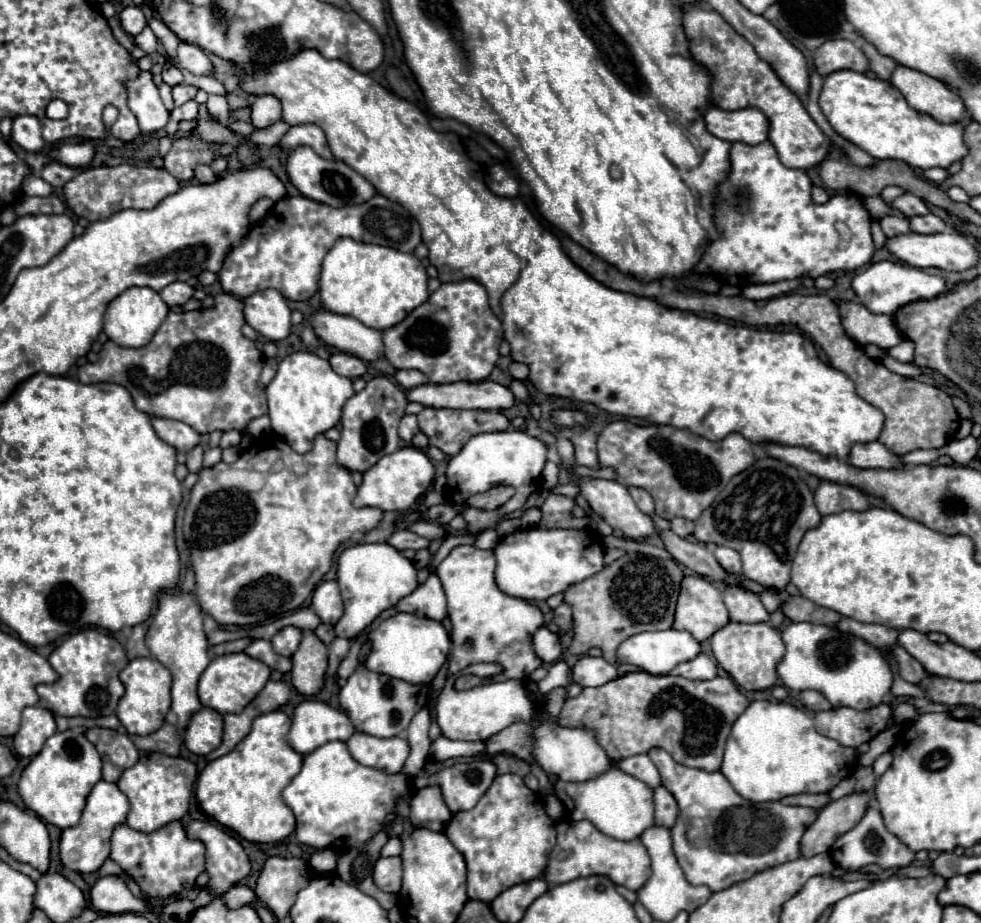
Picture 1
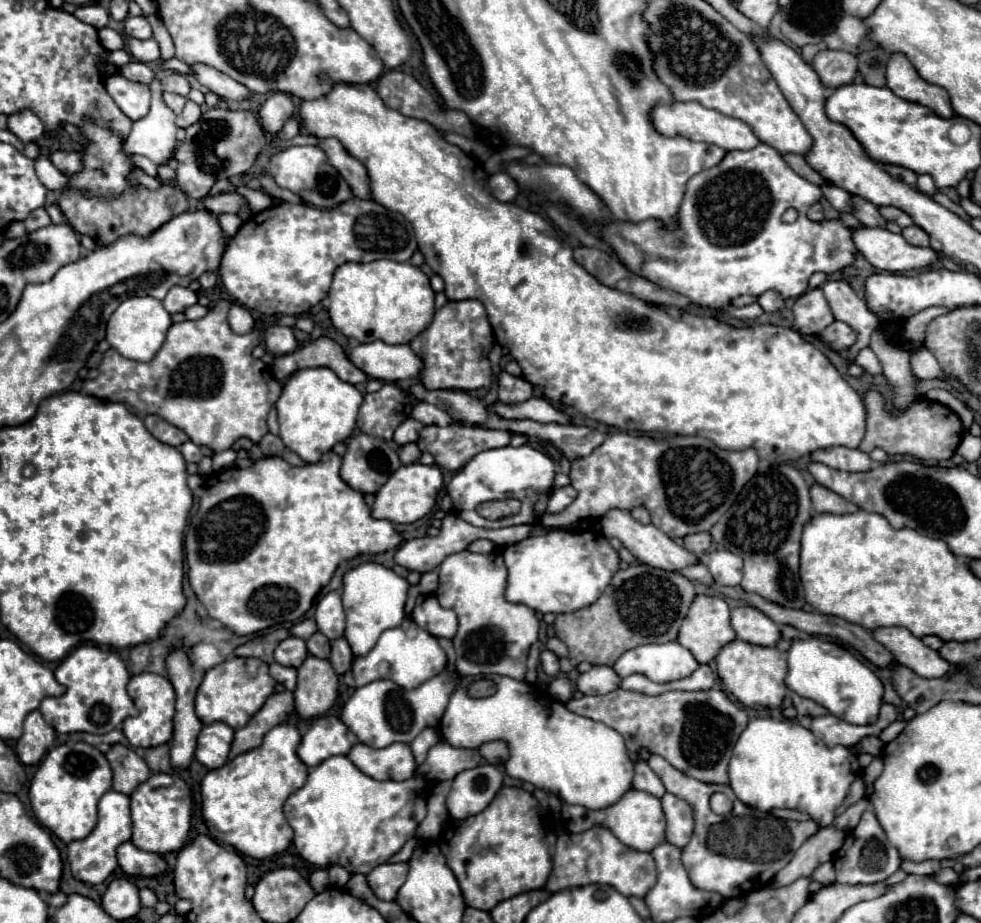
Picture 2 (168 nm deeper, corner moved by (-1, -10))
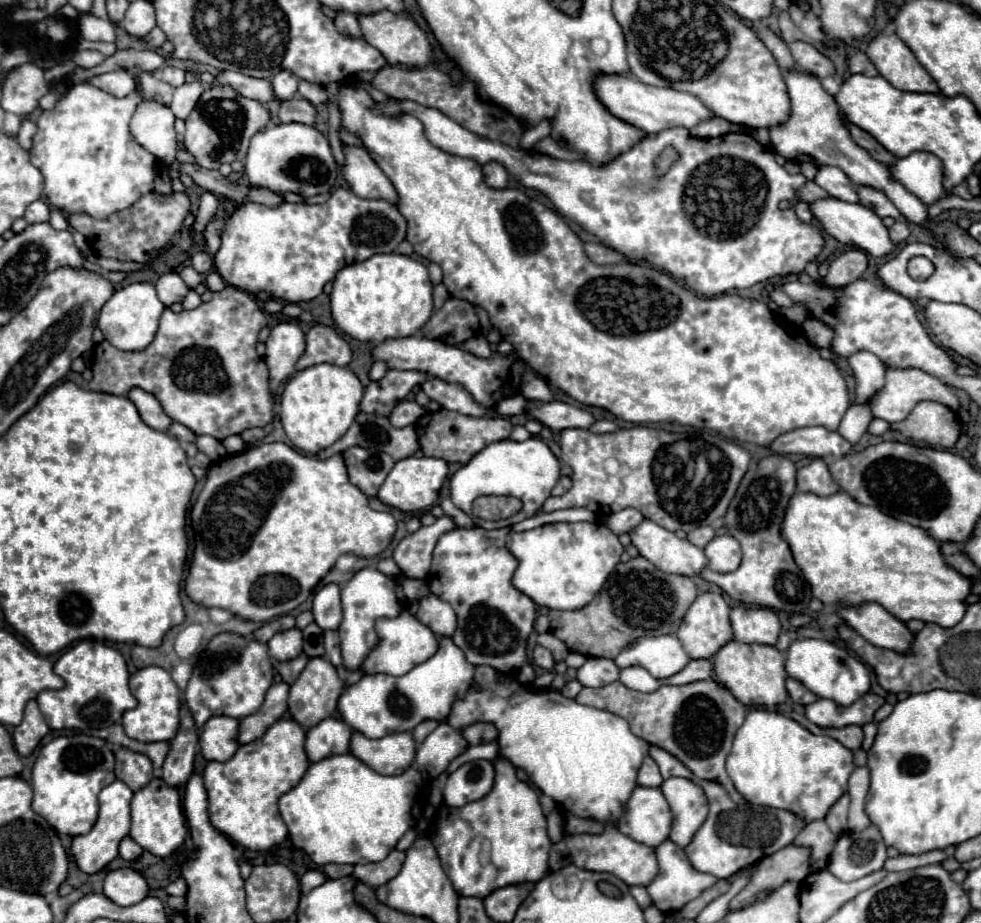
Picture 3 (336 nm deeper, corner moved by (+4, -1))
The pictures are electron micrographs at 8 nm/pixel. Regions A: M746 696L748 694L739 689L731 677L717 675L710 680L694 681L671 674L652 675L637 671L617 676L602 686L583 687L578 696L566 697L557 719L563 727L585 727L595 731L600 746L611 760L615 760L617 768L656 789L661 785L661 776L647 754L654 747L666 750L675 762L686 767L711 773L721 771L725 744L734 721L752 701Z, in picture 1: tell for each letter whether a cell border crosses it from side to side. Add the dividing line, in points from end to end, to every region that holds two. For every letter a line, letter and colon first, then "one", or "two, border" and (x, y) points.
A: two, border (646, 753), (637, 753), (623, 757), (617, 763)

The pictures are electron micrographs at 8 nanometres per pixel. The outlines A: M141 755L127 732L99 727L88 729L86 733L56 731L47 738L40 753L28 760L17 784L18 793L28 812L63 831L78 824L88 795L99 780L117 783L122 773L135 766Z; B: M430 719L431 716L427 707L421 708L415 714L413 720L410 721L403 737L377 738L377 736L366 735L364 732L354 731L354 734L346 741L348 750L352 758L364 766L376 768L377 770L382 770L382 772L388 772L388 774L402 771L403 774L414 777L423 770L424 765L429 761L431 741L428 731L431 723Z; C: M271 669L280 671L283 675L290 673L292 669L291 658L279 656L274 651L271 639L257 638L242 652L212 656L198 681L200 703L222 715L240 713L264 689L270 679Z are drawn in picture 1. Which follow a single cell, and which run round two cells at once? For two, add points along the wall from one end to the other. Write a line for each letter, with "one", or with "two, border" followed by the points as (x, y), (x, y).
A: two, border (85, 733), (85, 737), (93, 745), (101, 758), (102, 778)
B: two, border (404, 736), (409, 745), (409, 753), (401, 770)
C: two, border (243, 651), (257, 659), (271, 668)

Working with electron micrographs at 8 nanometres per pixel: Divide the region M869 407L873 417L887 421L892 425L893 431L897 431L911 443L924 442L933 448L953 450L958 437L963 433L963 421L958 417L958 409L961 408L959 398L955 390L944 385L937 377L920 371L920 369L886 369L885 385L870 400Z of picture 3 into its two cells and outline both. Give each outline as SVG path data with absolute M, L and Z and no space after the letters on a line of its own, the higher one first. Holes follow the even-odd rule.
M886 369L885 385L882 390L878 391L870 400L869 407L873 417L887 421L893 425L899 421L903 421L908 417L911 409L918 404L919 401L936 401L946 405L948 409L954 410L957 413L961 408L959 398L955 394L955 390L944 385L944 382L937 377L920 371L920 369Z
M919 401L908 417L892 425L911 443L924 442L933 448L953 450L963 433L963 421L958 412L936 401Z

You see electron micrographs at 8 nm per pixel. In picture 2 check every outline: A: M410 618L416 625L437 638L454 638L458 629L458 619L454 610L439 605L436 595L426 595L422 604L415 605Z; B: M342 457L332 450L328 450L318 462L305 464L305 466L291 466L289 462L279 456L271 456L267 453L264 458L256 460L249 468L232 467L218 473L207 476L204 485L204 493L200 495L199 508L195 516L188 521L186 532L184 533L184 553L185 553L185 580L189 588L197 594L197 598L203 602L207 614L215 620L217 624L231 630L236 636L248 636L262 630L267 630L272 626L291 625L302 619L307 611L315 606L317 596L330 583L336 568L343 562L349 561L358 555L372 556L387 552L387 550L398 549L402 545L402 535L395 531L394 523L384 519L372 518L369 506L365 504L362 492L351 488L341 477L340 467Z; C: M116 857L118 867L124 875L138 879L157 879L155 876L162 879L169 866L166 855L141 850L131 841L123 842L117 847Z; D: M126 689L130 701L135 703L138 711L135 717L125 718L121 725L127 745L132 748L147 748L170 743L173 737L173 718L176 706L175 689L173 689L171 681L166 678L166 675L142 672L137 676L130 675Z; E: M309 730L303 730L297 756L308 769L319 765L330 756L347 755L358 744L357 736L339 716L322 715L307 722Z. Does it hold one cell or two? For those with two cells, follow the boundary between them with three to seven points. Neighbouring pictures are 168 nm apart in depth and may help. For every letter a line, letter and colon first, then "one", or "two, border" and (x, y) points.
A: one
B: one
C: one
D: one
E: one

